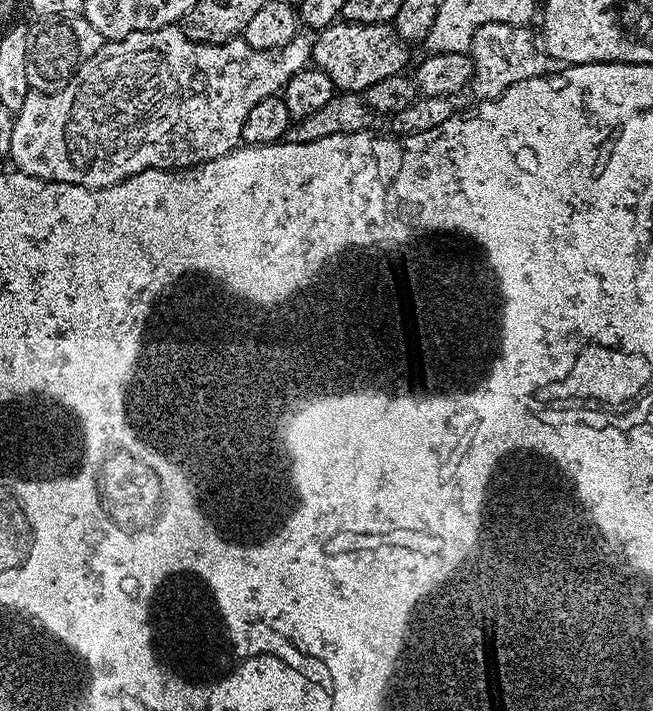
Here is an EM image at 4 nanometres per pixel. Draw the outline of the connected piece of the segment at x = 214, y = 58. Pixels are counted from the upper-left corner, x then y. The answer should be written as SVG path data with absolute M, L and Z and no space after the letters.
M169 26L150 30L149 32L135 32L124 40L109 40L100 47L98 54L86 62L72 75L71 82L65 88L58 88L50 92L29 91L26 102L22 102L22 110L15 113L13 122L13 134L10 137L9 157L14 165L15 171L25 172L34 178L42 178L50 182L66 182L74 186L86 186L87 188L105 188L120 184L126 178L138 174L142 170L151 168L162 168L165 170L179 170L192 168L196 164L205 164L219 156L231 152L233 148L241 143L240 135L250 110L262 98L275 96L298 74L303 68L309 67L312 58L313 37L307 31L300 30L286 46L274 50L258 50L251 48L242 38L228 40L225 44L203 44L193 41L185 34L183 27Z

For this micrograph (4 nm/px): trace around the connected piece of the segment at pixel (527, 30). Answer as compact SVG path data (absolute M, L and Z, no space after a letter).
M487 24L477 30L472 39L470 49L472 57L472 83L470 85L470 92L476 95L475 99L477 101L496 100L506 90L510 90L510 86L522 82L526 78L543 76L549 71L550 57L544 51L541 41L537 37L536 40L532 37L532 30L531 27L518 24Z

